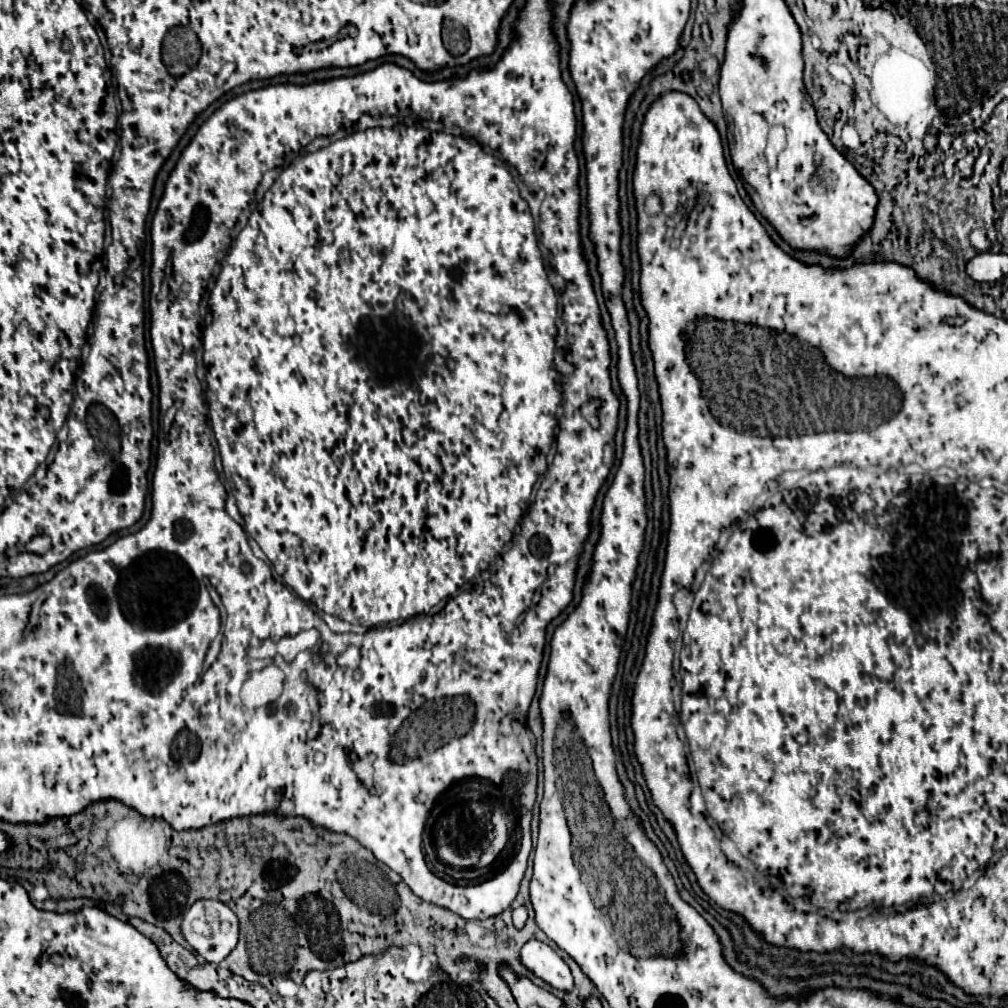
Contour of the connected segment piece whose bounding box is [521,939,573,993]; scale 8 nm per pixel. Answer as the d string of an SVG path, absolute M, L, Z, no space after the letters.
M531 939L521 949L521 961L537 977L547 981L551 987L569 993L573 989L573 975L565 961L545 943Z

